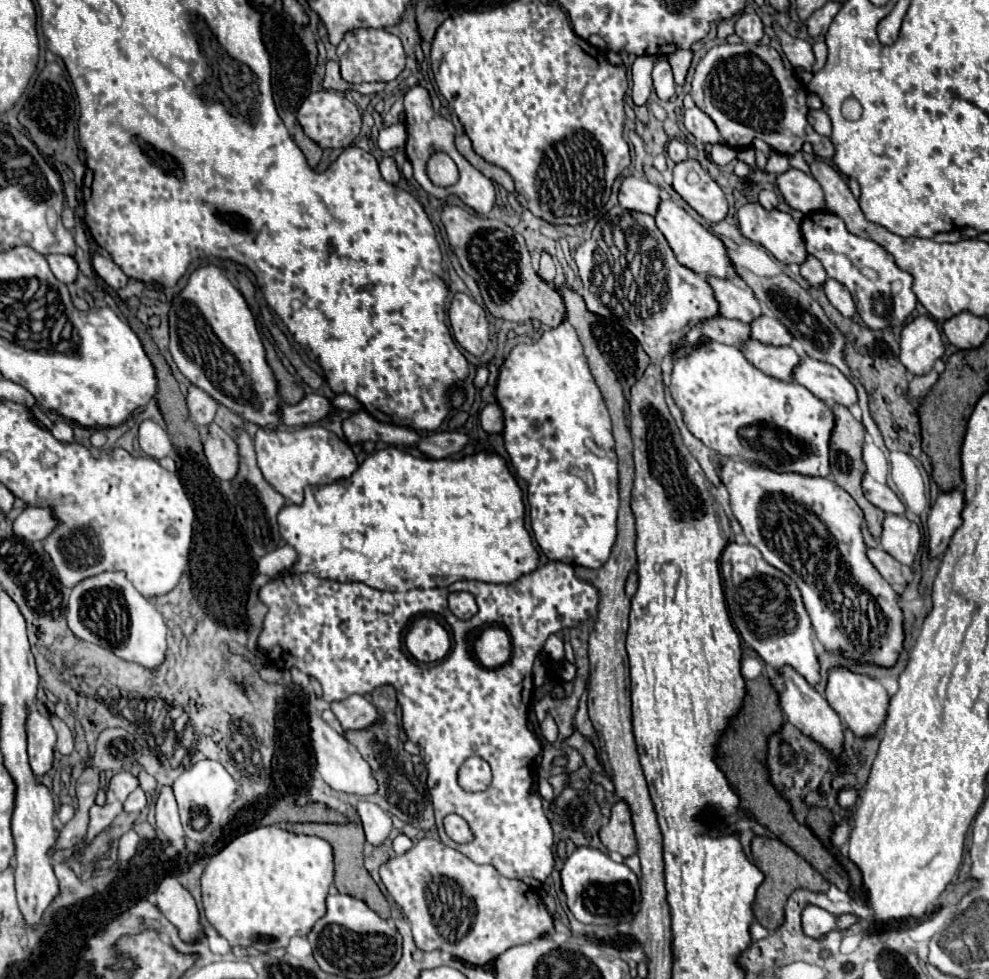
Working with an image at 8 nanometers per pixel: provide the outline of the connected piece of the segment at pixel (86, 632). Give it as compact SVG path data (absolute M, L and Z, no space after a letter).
M105 571L83 579L71 591L67 625L83 641L111 649L117 657L157 669L165 657L167 623L161 613L127 581L123 571Z

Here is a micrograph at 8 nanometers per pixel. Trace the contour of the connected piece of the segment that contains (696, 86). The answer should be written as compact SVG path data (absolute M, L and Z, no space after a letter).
M741 43L741 45L717 45L713 47L695 67L695 77L693 77L693 87L691 87L691 97L697 103L701 111L705 111L713 123L719 127L719 133L723 141L733 147L749 147L755 137L761 137L771 149L777 153L791 155L795 151L801 151L801 145L809 141L813 145L813 151L821 159L831 159L835 149L829 137L819 135L809 123L807 123L807 87L799 81L799 77L787 69L781 61L781 55L769 47L769 45L751 45L751 43Z

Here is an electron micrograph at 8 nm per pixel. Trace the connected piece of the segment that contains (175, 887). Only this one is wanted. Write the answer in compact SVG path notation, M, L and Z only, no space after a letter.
M173 875L159 883L155 895L159 911L179 929L183 941L195 941L203 933L195 899Z

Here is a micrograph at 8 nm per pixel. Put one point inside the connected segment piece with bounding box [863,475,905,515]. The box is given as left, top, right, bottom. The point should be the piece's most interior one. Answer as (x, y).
(879, 494)

